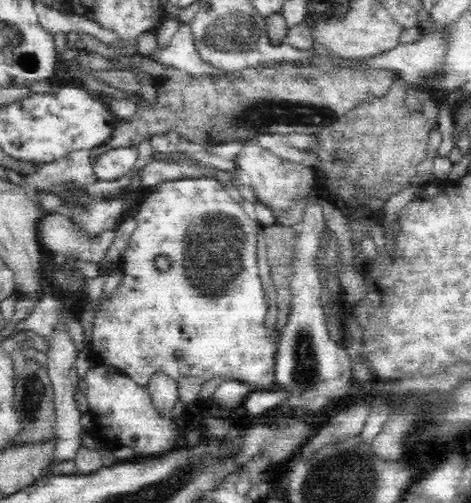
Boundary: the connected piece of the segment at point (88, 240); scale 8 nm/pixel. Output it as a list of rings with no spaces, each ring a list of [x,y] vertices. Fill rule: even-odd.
[[[56,213],[41,220],[38,232],[42,233],[41,244],[55,252],[59,259],[79,259],[97,267],[107,261],[115,237],[113,229],[94,233],[66,215]]]

